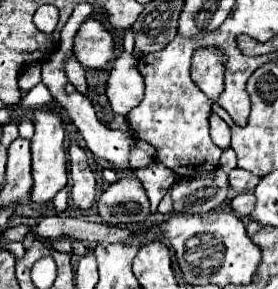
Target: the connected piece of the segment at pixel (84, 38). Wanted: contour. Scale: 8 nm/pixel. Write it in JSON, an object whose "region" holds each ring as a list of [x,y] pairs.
{"region":[[[88,17],[74,37],[74,55],[82,67],[104,69],[114,57],[112,33],[96,17]]]}

